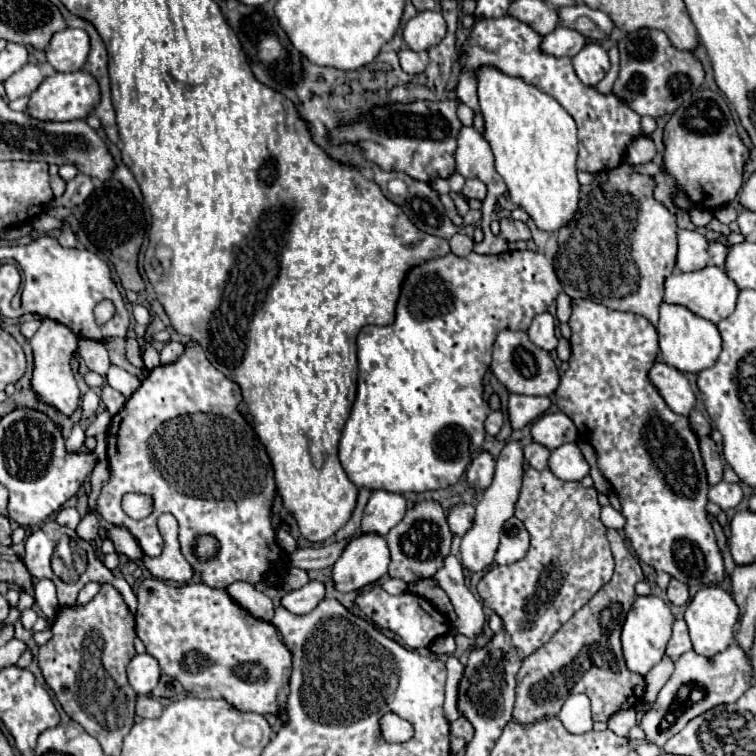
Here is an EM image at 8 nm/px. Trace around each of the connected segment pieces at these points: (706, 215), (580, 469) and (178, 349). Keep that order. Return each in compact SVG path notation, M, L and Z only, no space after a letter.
M691 208L689 210L689 216L691 216L691 222L695 226L707 226L709 220L713 218L713 214L709 210L701 210L701 208Z
M563 444L551 452L549 470L561 480L581 482L589 474L589 464L577 444Z
M167 342L165 348L161 350L161 354L167 354L167 364L171 364L171 362L175 362L183 354L183 344L179 344L179 342Z

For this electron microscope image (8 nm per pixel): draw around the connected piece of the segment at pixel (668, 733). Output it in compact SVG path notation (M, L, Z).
M733 644L725 652L705 658L695 654L693 650L679 656L675 662L675 672L667 680L667 684L661 688L657 700L651 704L651 710L645 712L639 720L641 730L645 732L645 738L657 746L663 746L671 736L681 732L689 720L695 716L711 710L713 706L735 702L747 688L745 674L749 672L749 660L743 654L743 650Z

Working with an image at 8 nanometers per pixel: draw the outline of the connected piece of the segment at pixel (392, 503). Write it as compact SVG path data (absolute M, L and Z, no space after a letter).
M373 490L365 506L361 528L357 530L357 534L375 532L385 536L395 524L401 522L405 510L407 510L407 502L401 494L393 494L387 490Z

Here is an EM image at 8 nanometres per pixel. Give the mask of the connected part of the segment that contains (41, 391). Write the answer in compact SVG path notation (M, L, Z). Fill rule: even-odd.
M49 318L41 320L41 328L31 338L31 348L33 348L31 390L37 394L37 398L43 404L53 406L65 416L73 416L75 410L81 406L81 392L71 372L71 354L77 350L77 342L79 338L65 324L59 324Z

